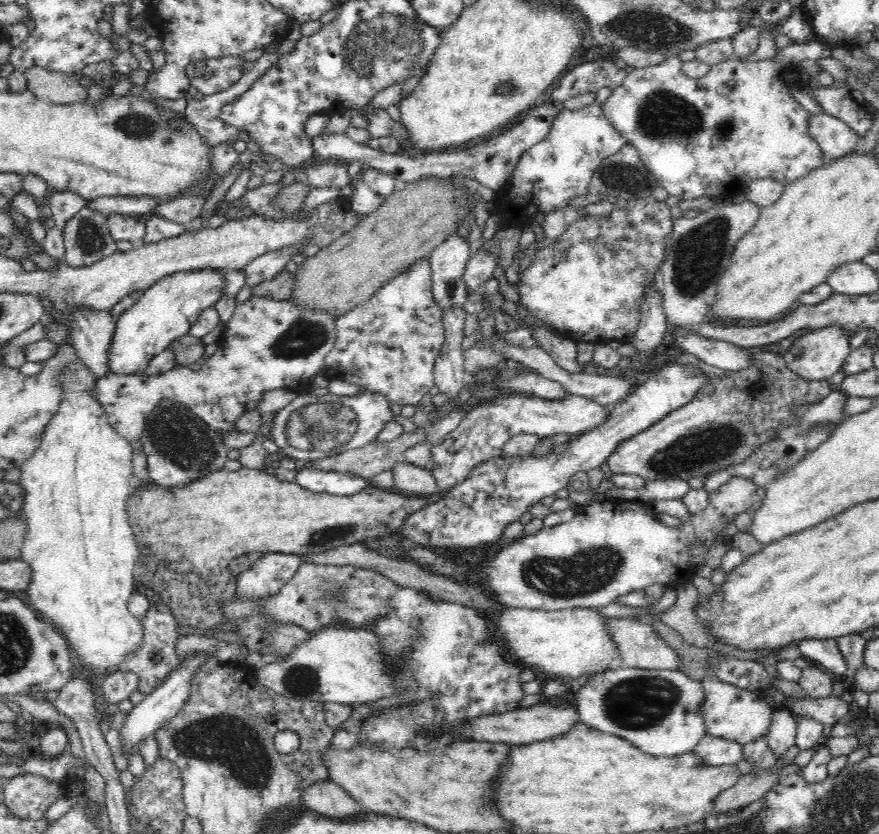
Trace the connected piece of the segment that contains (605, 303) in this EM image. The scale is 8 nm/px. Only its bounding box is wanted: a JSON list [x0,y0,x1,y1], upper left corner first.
[518,195,673,344]

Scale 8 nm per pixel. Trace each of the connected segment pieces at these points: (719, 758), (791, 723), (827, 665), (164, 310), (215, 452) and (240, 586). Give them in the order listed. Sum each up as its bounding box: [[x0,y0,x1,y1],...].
[[695,733,743,765],[767,707,800,758],[796,638,848,675],[108,269,224,375],[140,399,228,490],[234,553,300,601]]

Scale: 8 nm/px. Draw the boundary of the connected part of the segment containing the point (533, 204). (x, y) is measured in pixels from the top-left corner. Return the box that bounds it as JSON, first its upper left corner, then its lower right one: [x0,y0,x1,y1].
[494,101,628,229]

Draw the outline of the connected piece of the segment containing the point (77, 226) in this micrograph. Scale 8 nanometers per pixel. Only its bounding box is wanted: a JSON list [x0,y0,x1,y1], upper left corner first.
[62,206,117,267]

